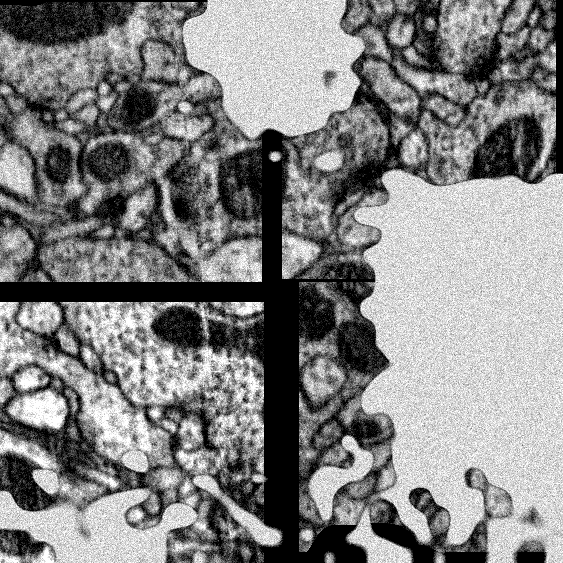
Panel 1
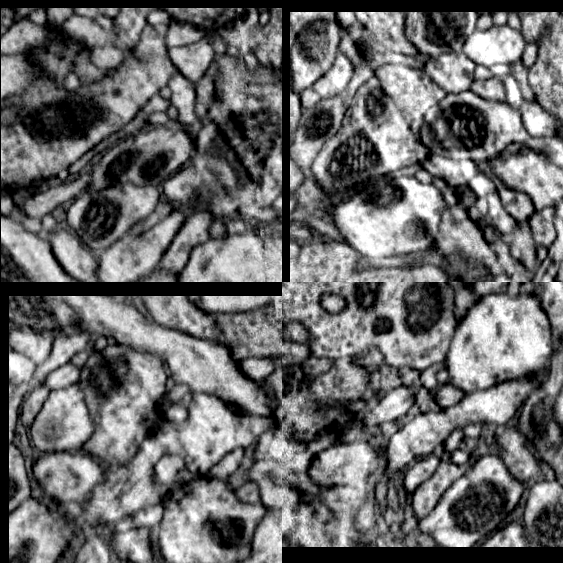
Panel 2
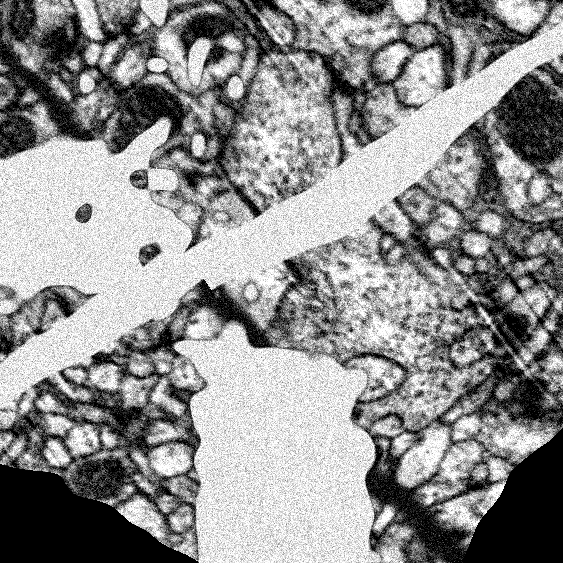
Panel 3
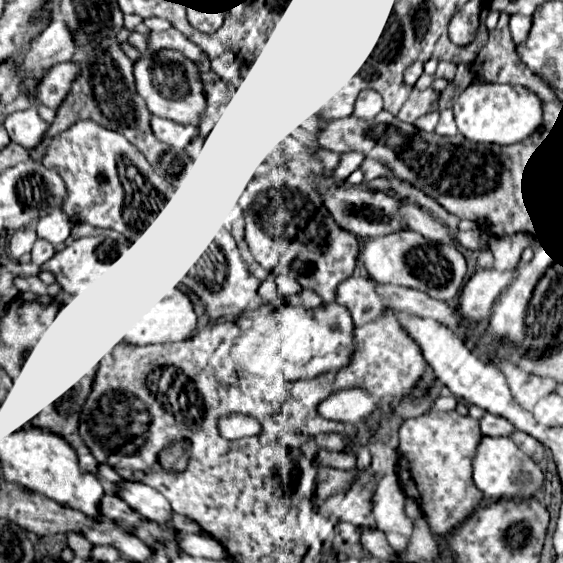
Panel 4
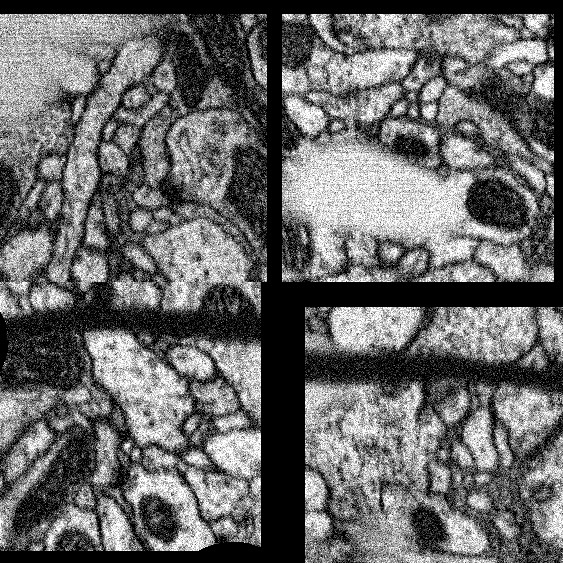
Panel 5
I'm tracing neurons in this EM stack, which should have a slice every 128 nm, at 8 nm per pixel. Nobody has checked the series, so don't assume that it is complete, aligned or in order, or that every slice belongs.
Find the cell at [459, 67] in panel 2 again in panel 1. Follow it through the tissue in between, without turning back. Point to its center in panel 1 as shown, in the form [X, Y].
[401, 31]

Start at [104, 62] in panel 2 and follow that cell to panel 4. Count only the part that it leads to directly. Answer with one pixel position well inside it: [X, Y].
[428, 123]

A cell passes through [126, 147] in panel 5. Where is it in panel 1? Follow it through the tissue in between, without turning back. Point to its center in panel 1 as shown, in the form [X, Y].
[401, 99]

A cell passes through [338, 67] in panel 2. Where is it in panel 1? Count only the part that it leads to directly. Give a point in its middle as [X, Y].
[190, 122]

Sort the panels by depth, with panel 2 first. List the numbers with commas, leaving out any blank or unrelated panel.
2, 4, 5, 3, 1

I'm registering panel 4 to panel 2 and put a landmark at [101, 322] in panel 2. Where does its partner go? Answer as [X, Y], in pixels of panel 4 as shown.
[458, 377]

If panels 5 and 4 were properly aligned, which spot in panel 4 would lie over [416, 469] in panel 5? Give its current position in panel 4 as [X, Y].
[321, 551]

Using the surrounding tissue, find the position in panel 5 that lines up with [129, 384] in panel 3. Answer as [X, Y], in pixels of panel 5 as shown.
[126, 201]

